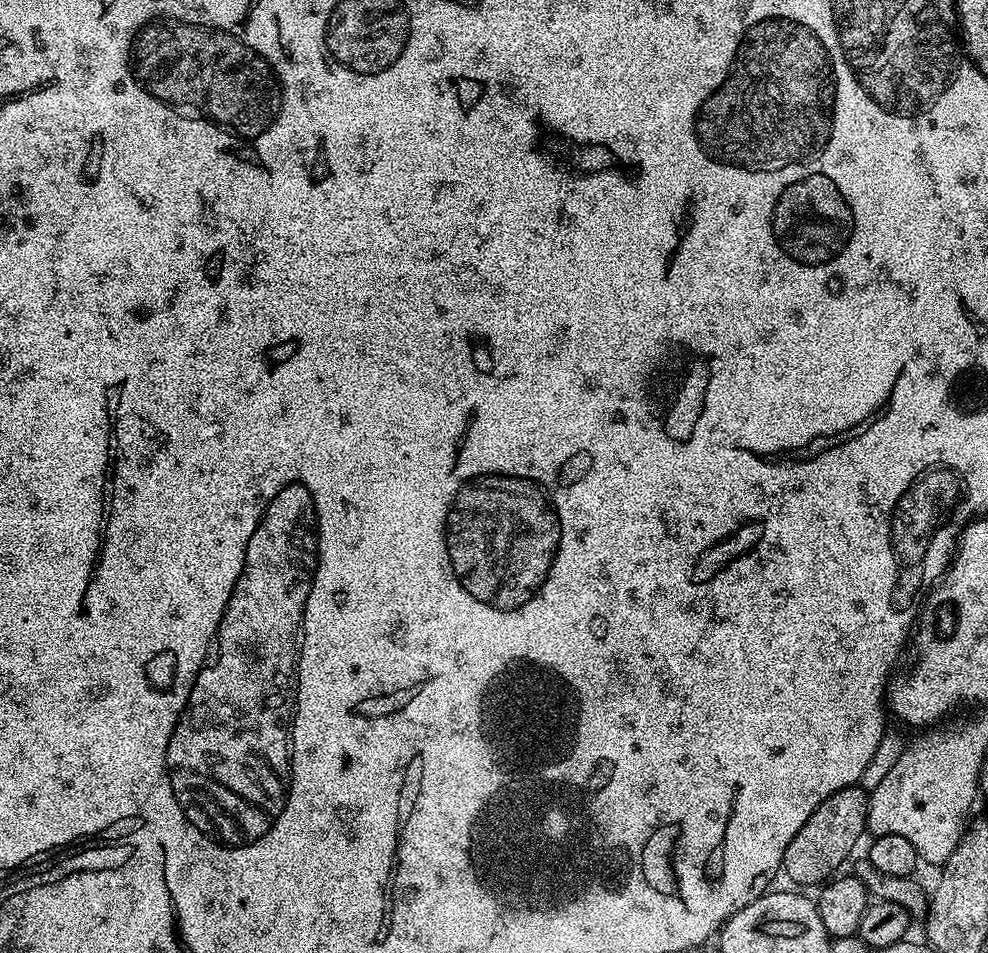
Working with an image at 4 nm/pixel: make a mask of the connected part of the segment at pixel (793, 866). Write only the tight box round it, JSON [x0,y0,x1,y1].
[783,786,869,886]

